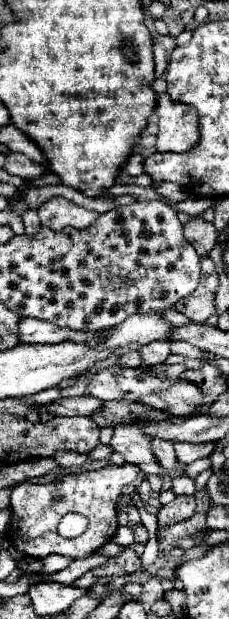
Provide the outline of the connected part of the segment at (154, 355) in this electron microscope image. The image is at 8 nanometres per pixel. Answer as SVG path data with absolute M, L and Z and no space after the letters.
M154 342L142 348L142 366L156 366L170 354L170 342Z

